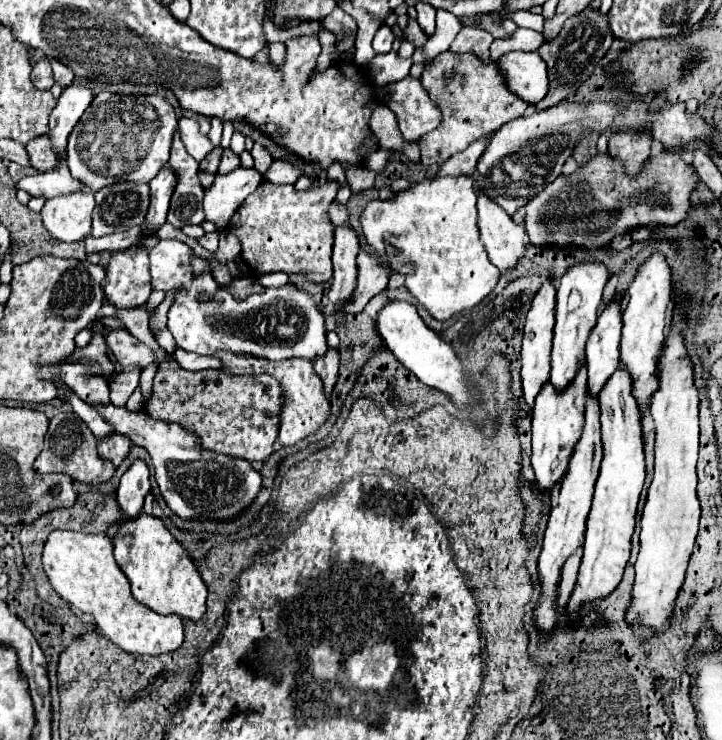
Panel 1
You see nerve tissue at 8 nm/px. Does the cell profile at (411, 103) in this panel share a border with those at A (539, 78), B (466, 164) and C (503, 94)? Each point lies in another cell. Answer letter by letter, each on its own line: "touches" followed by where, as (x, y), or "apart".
A: apart
B: apart
C: touches (434, 104)

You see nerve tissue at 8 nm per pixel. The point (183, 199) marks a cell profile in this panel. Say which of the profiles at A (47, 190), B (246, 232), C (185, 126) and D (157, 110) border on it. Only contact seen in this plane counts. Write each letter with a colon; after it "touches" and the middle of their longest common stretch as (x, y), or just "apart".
A: apart
B: apart
C: touches (186, 146)
D: touches (170, 147)

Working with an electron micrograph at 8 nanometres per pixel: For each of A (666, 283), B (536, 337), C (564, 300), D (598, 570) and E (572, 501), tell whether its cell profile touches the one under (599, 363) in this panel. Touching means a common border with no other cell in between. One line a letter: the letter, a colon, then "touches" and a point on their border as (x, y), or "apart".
A: touches (620, 333)
B: apart
C: touches (588, 335)
D: touches (605, 380)
E: touches (592, 392)

